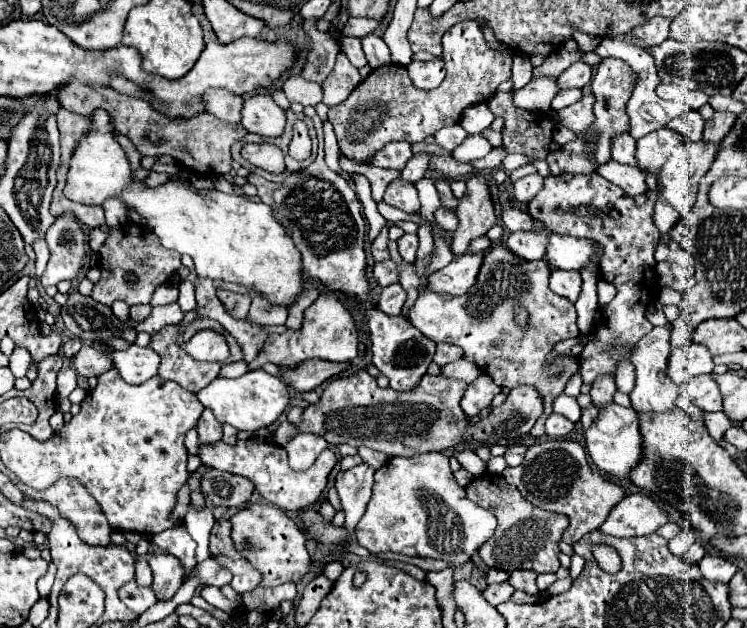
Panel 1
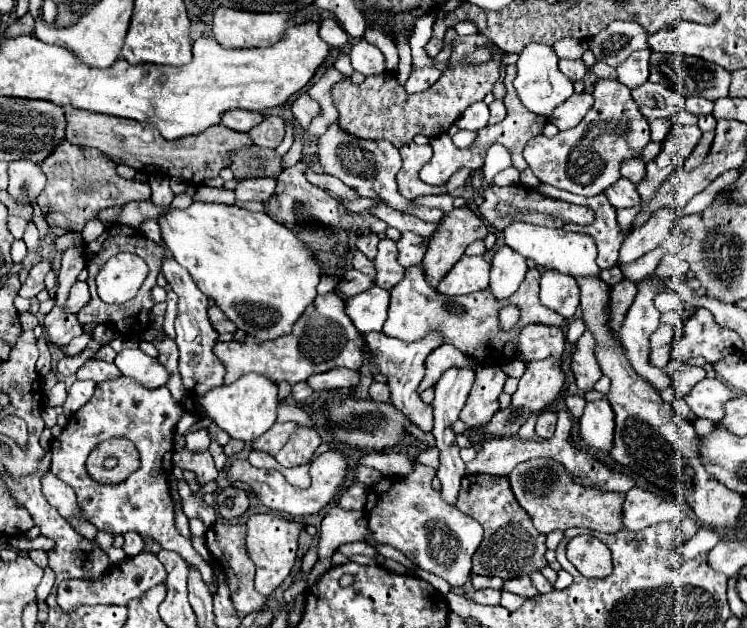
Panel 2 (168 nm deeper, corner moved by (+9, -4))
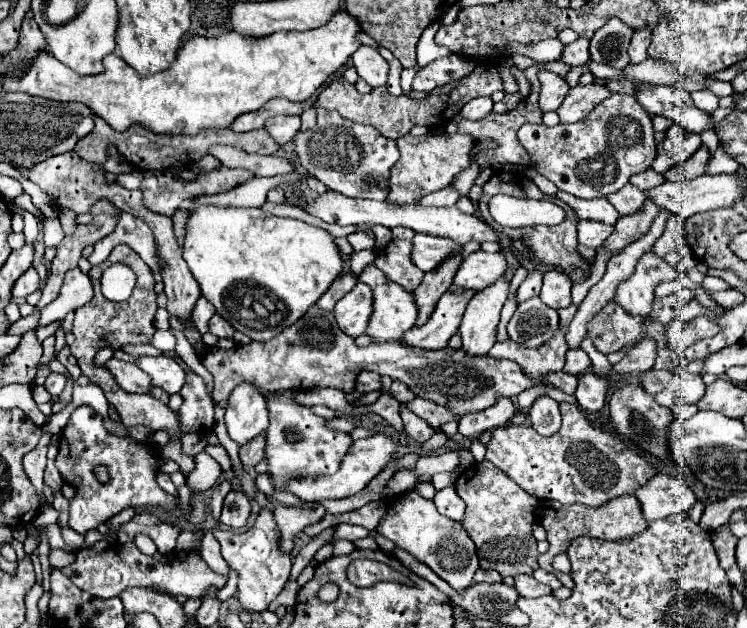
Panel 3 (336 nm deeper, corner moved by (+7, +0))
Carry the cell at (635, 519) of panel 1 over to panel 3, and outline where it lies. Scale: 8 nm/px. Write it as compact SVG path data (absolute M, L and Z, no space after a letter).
M657 474L645 486L635 492L641 502L641 510L645 520L667 518L673 514L689 512L697 502L695 492L689 488L681 476Z

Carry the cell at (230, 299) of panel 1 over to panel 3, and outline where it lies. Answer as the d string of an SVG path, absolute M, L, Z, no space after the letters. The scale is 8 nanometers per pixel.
M213 314L213 318L209 320L209 332L211 334L215 334L217 338L233 338L233 326L227 322L227 320L223 320L219 314Z

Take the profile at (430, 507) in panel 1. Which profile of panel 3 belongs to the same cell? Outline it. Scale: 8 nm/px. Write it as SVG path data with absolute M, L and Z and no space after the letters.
M417 492L413 494L399 494L391 500L385 520L379 524L377 532L399 548L413 554L419 562L427 564L439 578L443 578L451 588L465 590L473 584L473 574L479 568L475 544L469 534L463 530L459 522L453 522L441 516L431 500L421 498Z

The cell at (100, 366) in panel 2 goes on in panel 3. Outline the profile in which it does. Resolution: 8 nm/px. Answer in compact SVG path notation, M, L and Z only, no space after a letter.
M111 358L105 366L115 376L117 384L125 392L137 392L137 394L151 392L153 384L151 384L149 374L145 374L137 364L129 364L129 362L121 362L117 358Z

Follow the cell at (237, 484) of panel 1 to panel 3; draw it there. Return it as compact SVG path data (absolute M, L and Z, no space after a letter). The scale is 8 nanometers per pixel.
M231 490L223 502L223 512L221 512L221 522L233 530L243 528L249 520L251 514L251 500L245 492L241 490Z

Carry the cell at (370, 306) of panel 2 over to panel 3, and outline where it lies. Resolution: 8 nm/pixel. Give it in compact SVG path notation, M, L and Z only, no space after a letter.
M357 282L333 308L337 326L351 338L365 334L369 316L371 316L371 288L363 282Z

